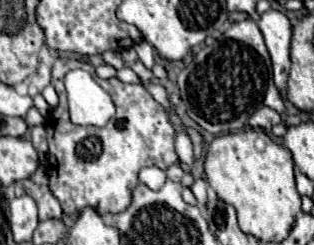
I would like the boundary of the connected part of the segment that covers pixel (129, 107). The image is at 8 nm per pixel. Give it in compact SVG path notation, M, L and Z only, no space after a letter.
M59 57L53 65L53 79L51 85L55 87L57 95L59 95L59 105L51 111L49 115L49 127L53 131L53 137L49 137L51 145L49 145L49 161L51 161L51 177L49 177L49 187L55 193L55 197L59 199L61 207L65 213L75 213L81 211L83 207L91 205L95 207L101 215L103 213L119 213L123 209L129 207L131 203L131 191L137 185L137 173L143 167L159 167L159 169L167 169L177 161L177 153L175 153L175 129L169 123L169 117L165 113L165 109L151 97L151 93L143 87L143 85L125 85L119 79L99 79L95 75L95 81L111 95L111 99L117 105L117 113L115 113L115 121L109 121L105 127L77 127L69 121L69 113L67 113L67 101L65 101L65 87L63 87L63 77L67 71L71 69L85 69L91 75L95 73L95 67L91 63L85 61L77 61L77 59L67 59L67 57Z

